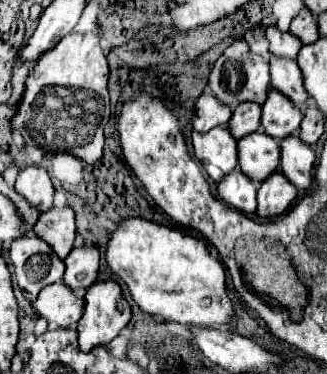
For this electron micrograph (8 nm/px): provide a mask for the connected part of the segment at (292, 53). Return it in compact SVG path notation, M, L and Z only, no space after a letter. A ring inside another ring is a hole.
M268 27L266 29L266 39L270 43L268 51L272 55L286 57L286 59L296 59L298 57L298 49L302 47L302 43L294 35L280 33L276 27Z

